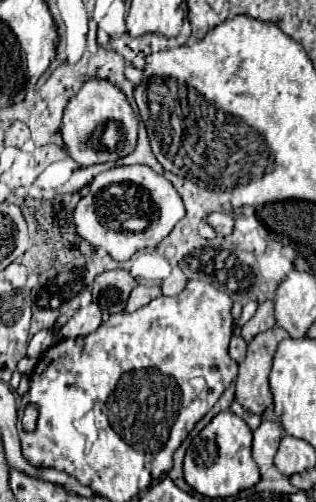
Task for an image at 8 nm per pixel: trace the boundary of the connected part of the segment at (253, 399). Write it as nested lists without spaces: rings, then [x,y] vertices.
[[[280,327],[268,329],[256,335],[248,343],[248,355],[238,367],[236,379],[236,401],[248,411],[262,415],[268,405],[272,405],[272,393],[268,387],[268,375],[272,369],[272,357],[278,343],[288,337]]]

